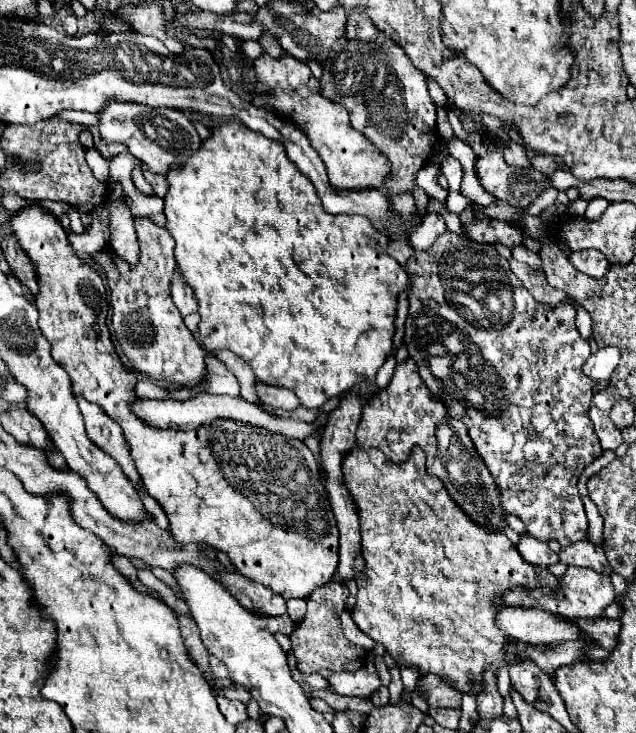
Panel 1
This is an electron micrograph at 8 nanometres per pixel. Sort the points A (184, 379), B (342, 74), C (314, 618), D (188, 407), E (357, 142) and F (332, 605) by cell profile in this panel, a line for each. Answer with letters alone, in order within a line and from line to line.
A
B
C F
D
E

